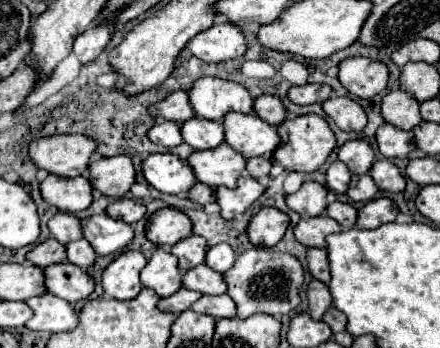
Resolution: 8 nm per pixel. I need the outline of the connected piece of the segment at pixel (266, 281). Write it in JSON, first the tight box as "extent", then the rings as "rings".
{"extent":[223,248,305,318],"rings":[[[251,248],[237,256],[237,262],[223,274],[223,278],[229,286],[227,294],[237,304],[239,318],[249,318],[257,312],[281,318],[301,304],[301,286],[305,282],[305,270],[303,264],[287,252]]]}

